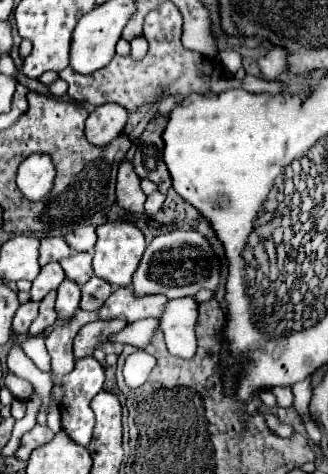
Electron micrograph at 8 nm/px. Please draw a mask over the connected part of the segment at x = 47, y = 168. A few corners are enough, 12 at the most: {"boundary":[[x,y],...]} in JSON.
{"boundary":[[32,154],[18,168],[18,188],[38,202],[52,190],[48,154]]}

